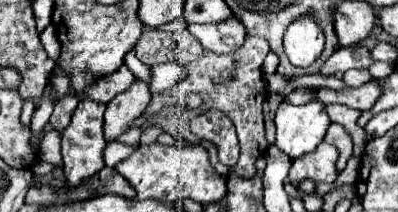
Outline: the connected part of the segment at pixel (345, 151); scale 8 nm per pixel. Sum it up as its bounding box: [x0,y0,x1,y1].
[324,122,352,172]

